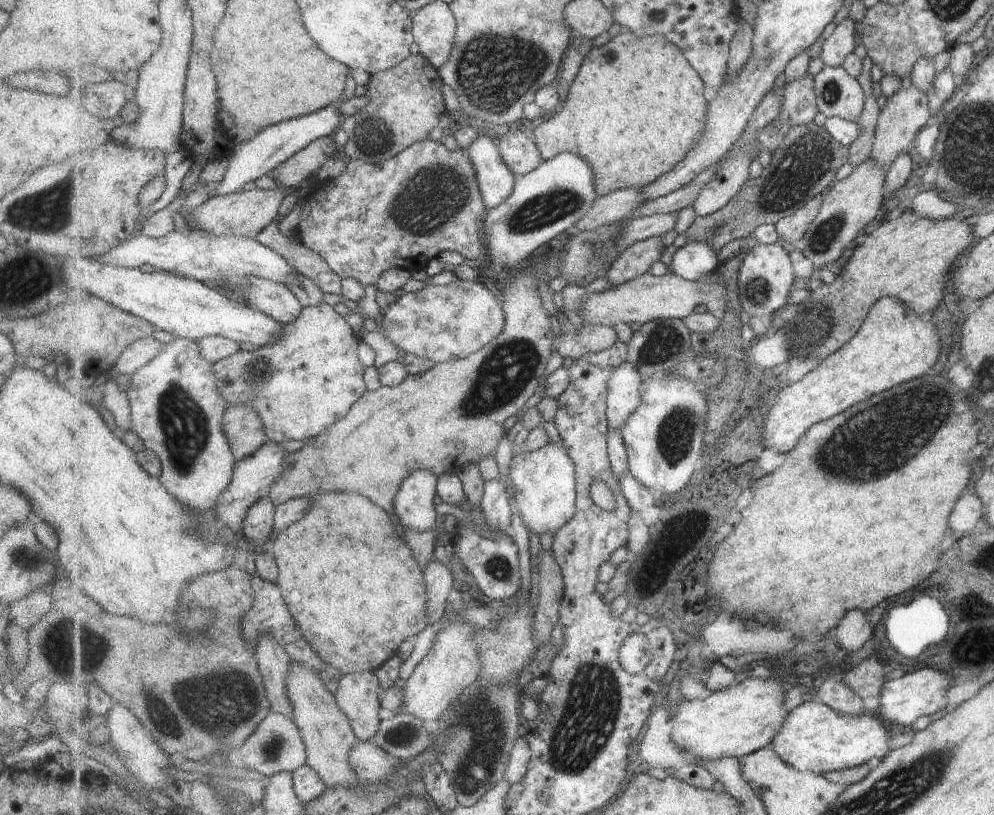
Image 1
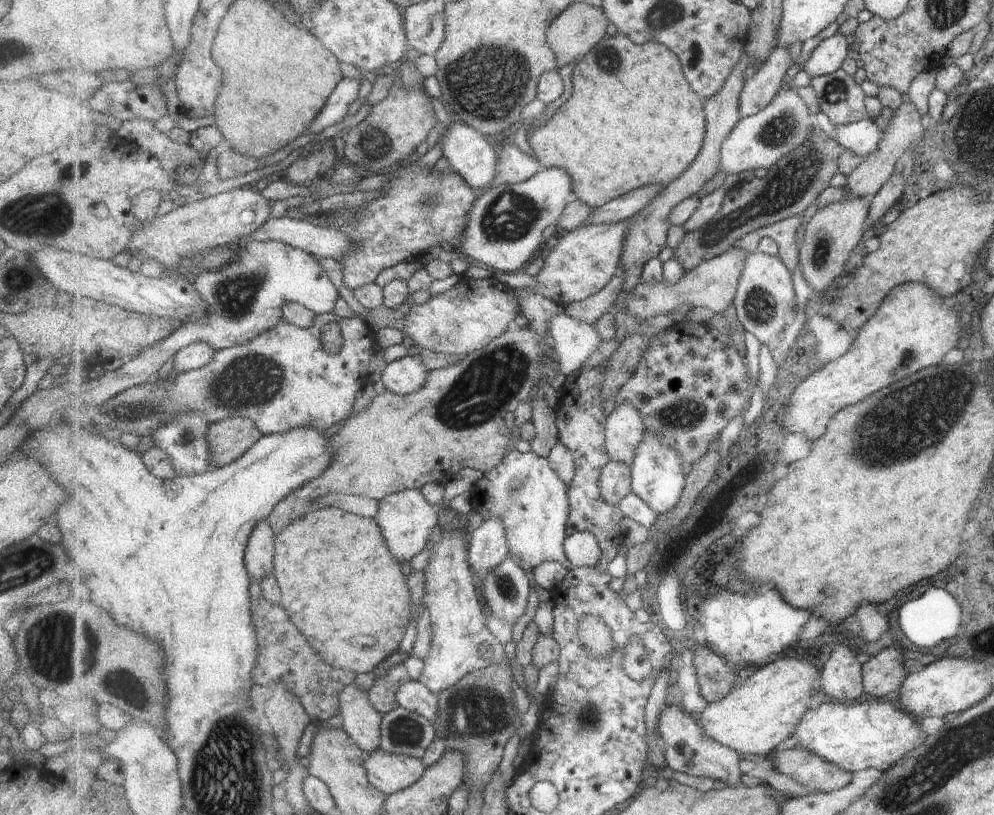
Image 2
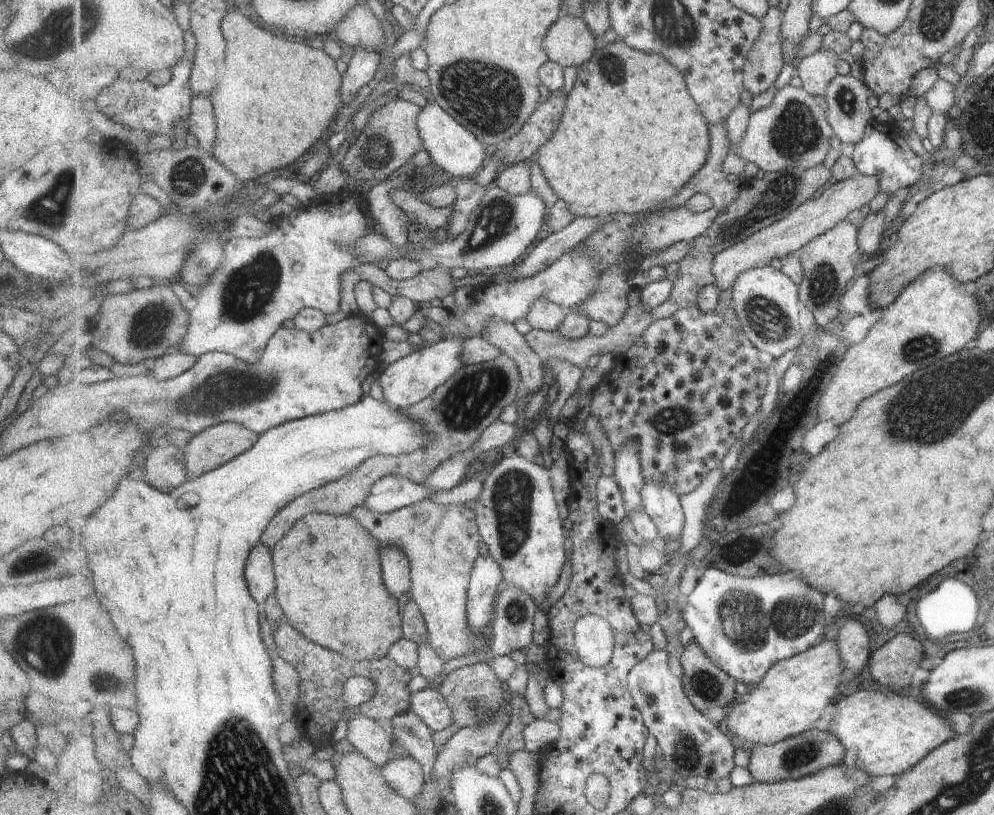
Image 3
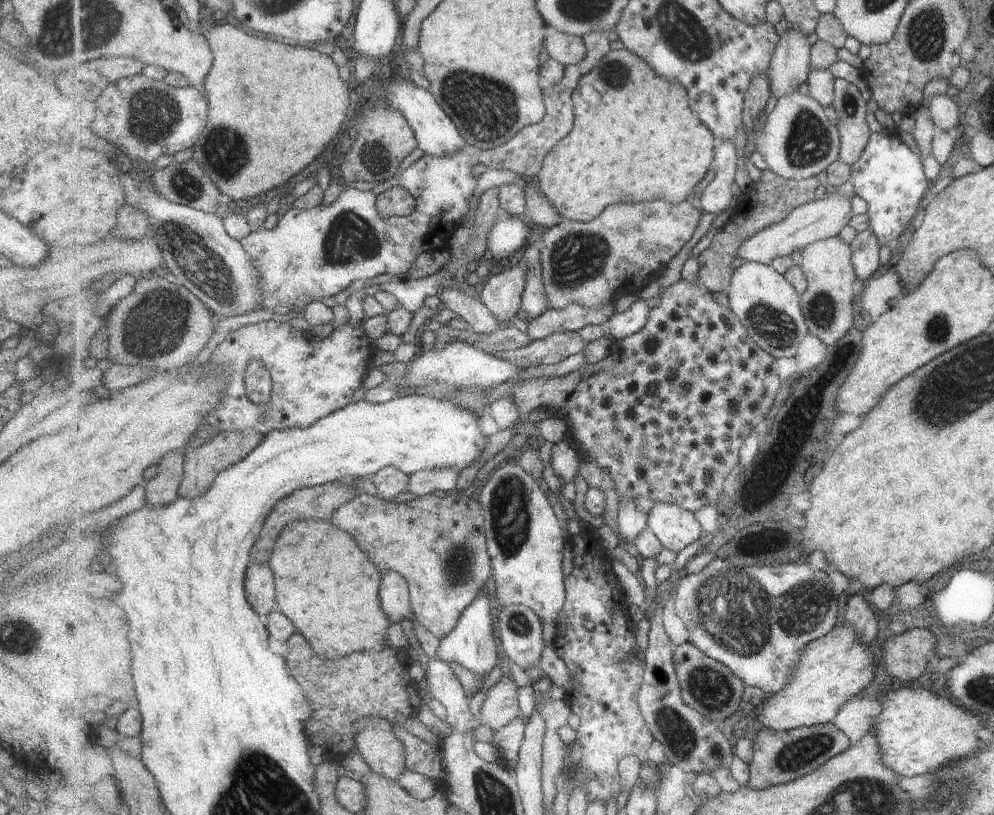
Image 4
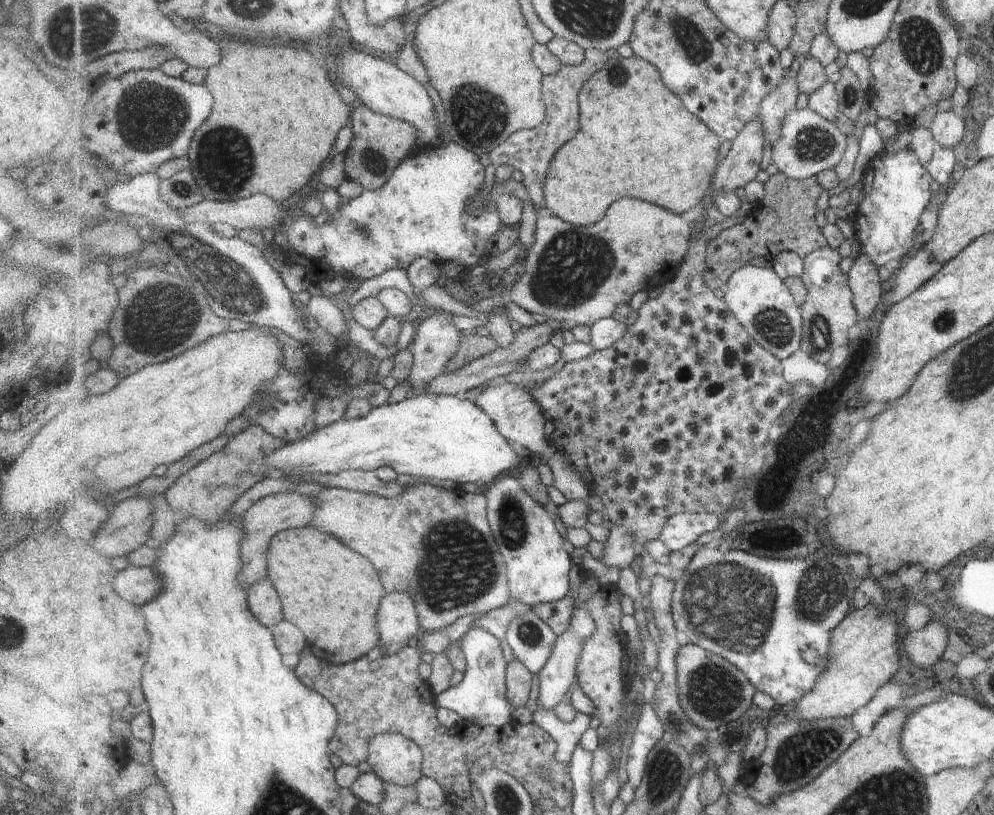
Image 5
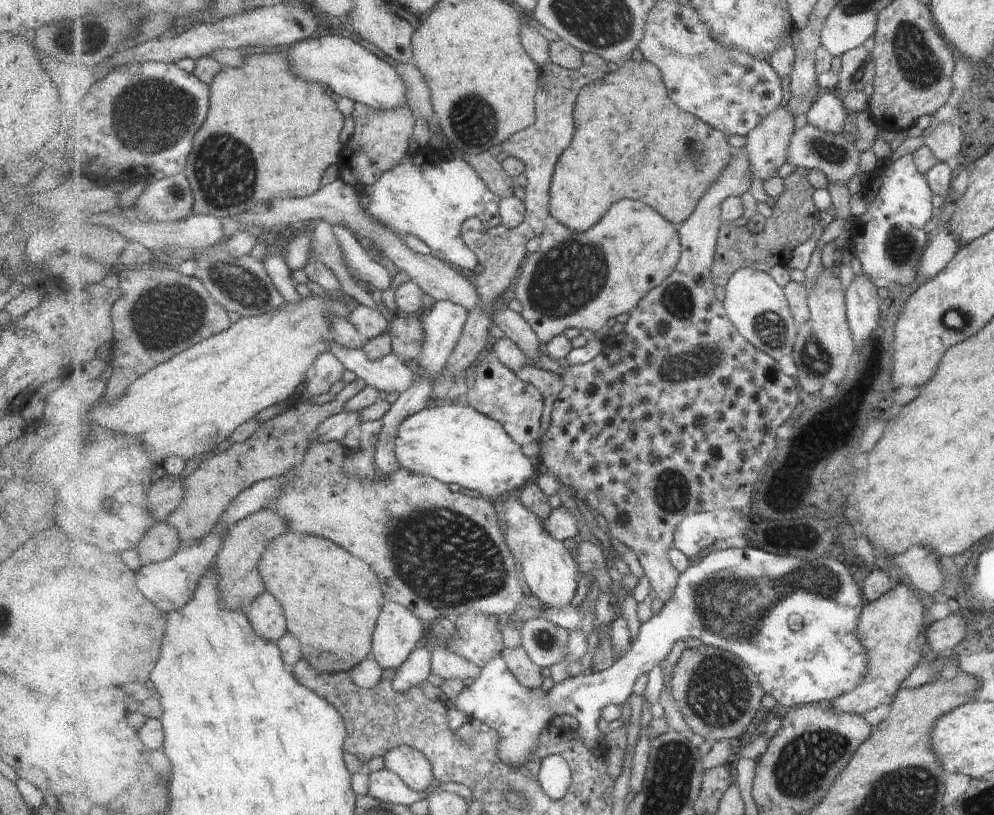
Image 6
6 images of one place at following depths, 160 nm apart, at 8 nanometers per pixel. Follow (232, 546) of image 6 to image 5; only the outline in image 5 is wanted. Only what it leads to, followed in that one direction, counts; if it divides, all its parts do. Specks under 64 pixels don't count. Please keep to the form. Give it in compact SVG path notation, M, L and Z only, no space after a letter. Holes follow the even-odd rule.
M275 493L268 497L263 497L257 502L251 503L249 509L244 513L244 530L246 538L241 545L243 570L240 572L241 586L245 588L257 582L267 580L268 553L271 541L279 532L287 529L303 528L307 526L307 521L314 512L314 500L307 495L298 493ZM245 578L245 580L243 580Z

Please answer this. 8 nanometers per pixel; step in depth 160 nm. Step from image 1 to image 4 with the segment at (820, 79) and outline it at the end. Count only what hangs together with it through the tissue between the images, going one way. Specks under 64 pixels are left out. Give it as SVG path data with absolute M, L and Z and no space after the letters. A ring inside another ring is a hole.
M836 79L834 87L836 97L833 107L838 115L838 127L842 136L840 161L852 168L863 156L870 133L865 123L868 108L863 95L866 92L860 83L845 79Z

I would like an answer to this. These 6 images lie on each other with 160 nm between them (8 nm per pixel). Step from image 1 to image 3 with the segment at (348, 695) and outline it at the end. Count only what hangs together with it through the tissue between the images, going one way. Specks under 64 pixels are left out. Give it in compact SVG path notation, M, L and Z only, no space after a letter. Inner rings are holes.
M355 716L349 723L347 739L360 753L363 753L378 767L385 767L391 752L391 735L370 717Z

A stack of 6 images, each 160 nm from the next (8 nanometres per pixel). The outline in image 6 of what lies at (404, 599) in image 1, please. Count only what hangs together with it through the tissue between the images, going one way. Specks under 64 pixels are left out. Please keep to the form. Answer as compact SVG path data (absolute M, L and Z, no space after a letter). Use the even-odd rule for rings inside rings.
M287 532L266 546L258 571L263 576L265 589L285 608L289 632L305 644L303 648L317 648L305 652L307 660L313 658L311 664L315 670L320 673L349 673L350 667L373 656L374 632L387 600L379 577L367 562L355 558L327 538ZM313 592L329 600L299 600L309 598ZM321 652L329 654L329 660L325 662L327 668L319 666L319 660L315 658Z

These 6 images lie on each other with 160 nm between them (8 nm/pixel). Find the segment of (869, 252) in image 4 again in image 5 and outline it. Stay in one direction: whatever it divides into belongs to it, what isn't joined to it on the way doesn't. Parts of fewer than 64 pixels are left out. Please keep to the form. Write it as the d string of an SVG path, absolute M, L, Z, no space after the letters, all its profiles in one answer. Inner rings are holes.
M861 254L854 261L854 265L849 271L850 287L853 293L853 304L862 318L867 322L869 316L873 314L875 306L879 308L884 302L879 288L879 277L877 277L877 268L869 262L869 259Z

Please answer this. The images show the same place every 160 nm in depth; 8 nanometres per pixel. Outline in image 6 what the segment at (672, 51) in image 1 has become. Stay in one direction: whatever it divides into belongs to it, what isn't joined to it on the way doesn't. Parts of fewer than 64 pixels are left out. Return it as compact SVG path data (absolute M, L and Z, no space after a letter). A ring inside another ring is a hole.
M631 59L616 71L609 72L603 81L582 88L574 119L576 131L573 144L559 159L552 178L550 214L552 220L575 232L584 233L593 228L609 212L609 208L623 198L651 204L651 208L667 216L667 220L681 225L694 214L733 156L726 135L679 108L670 97L662 70L647 60L635 62Z

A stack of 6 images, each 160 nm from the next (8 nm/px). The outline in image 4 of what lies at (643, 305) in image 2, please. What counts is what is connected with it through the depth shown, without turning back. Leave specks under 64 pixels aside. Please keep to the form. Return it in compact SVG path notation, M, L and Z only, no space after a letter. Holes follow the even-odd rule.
M835 189L829 190L829 195L821 200L797 207L784 221L770 226L741 244L737 250L739 258L745 262L770 265L778 256L793 256L795 250L807 248L817 241L838 237L841 230L851 222L853 208L851 200L836 194Z

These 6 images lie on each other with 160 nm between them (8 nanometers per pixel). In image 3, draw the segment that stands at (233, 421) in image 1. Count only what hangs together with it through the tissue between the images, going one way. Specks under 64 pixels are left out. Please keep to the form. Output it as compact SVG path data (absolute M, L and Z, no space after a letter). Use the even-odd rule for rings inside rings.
M223 423L186 438L188 480L195 480L247 452L260 435L239 423Z

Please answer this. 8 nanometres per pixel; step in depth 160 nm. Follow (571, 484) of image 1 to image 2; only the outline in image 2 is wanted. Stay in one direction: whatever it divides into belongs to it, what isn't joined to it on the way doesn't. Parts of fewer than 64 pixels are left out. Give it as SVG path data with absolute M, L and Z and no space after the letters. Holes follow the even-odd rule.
M533 450L528 453L510 451L497 468L483 474L473 486L471 496L473 511L480 514L483 522L493 517L504 522L511 555L519 564L522 561L533 569L543 564L545 560L567 563L564 543L568 537L566 532L571 512L570 496L565 481L558 475L558 472L555 472L548 458L535 454Z

